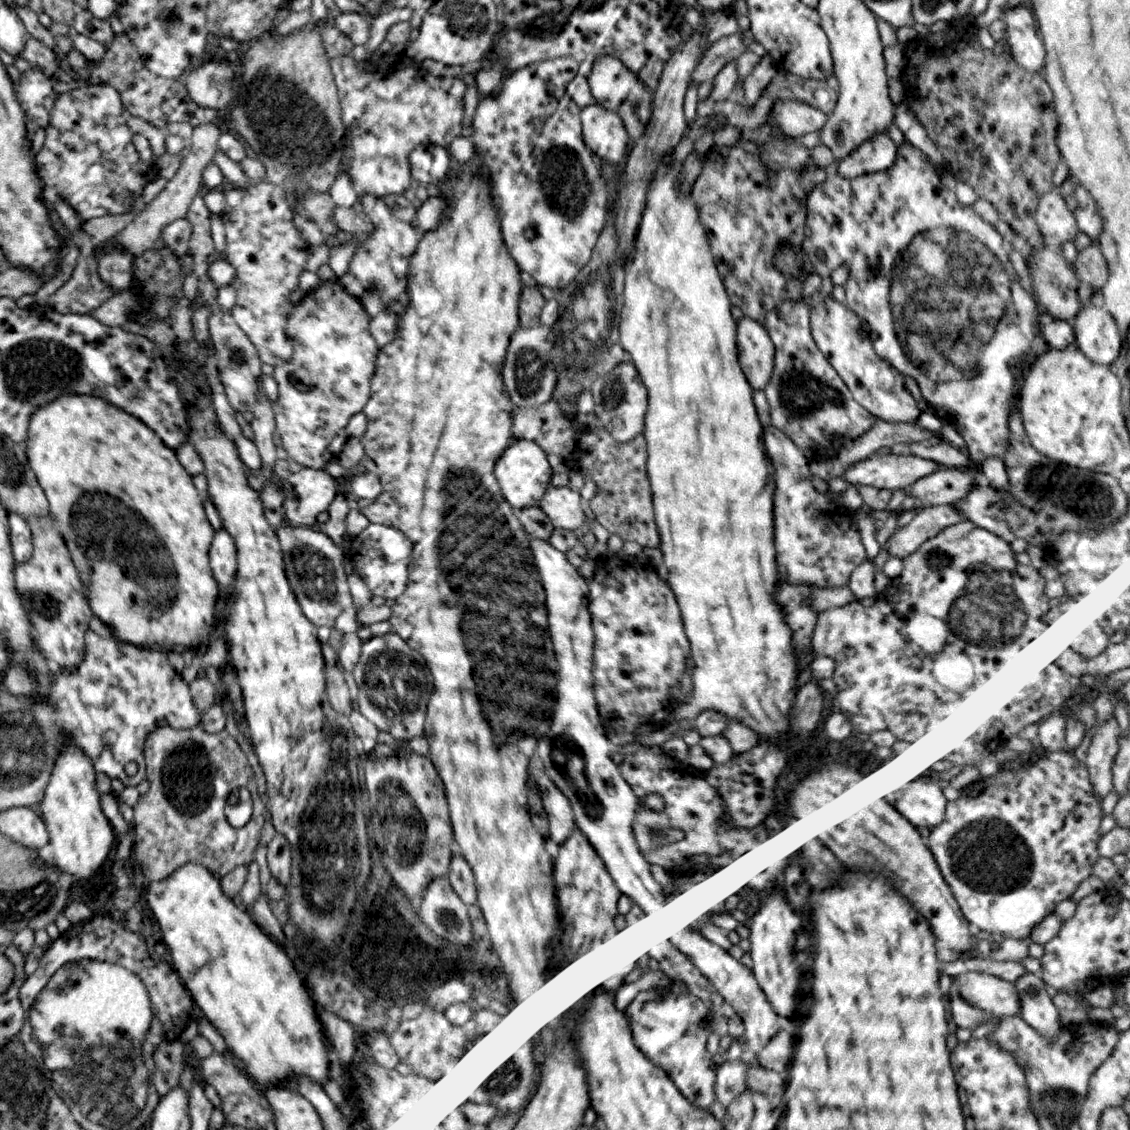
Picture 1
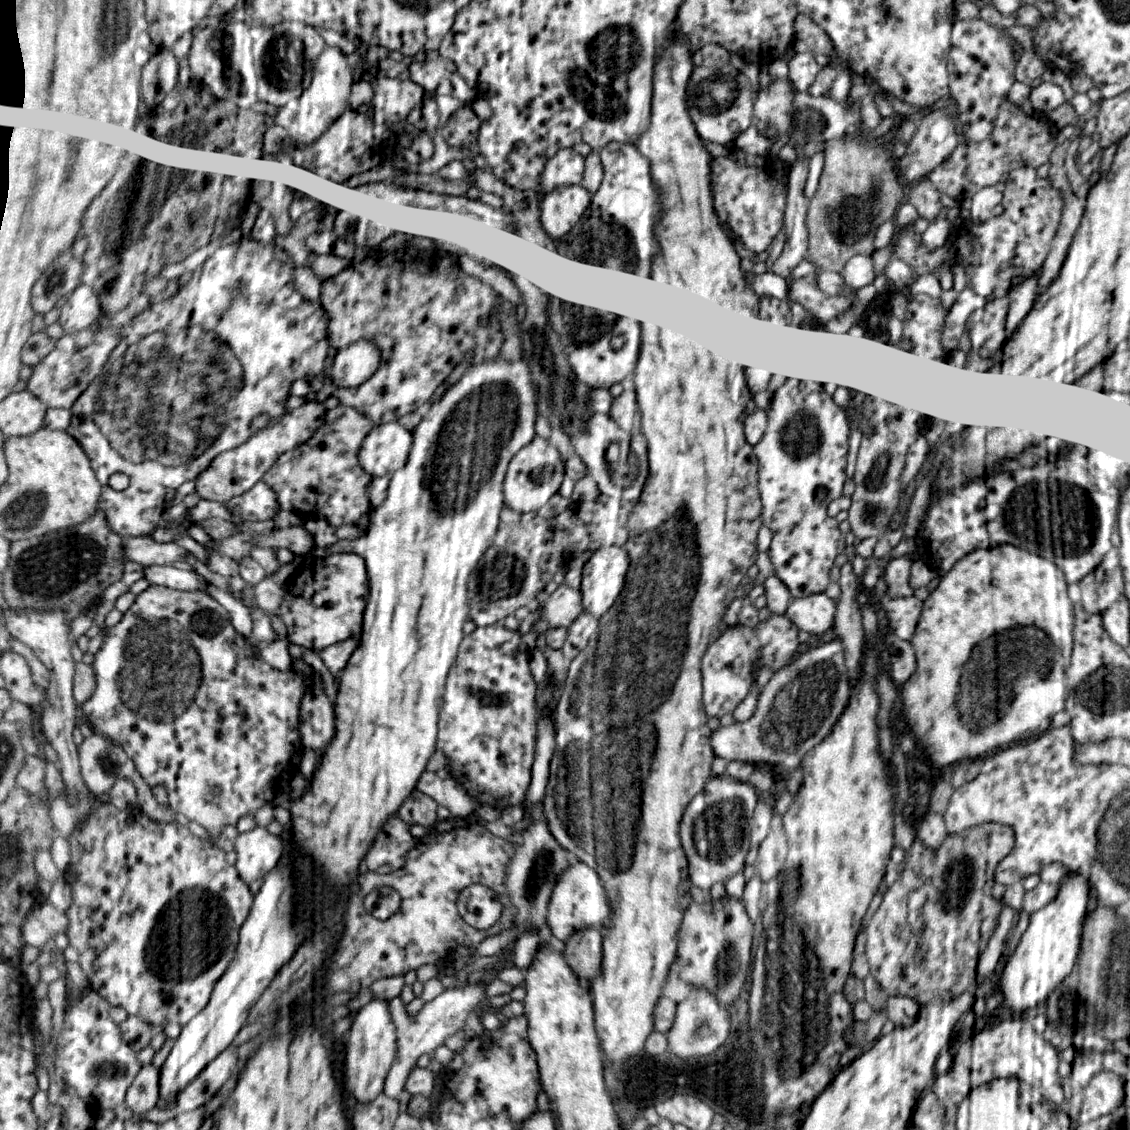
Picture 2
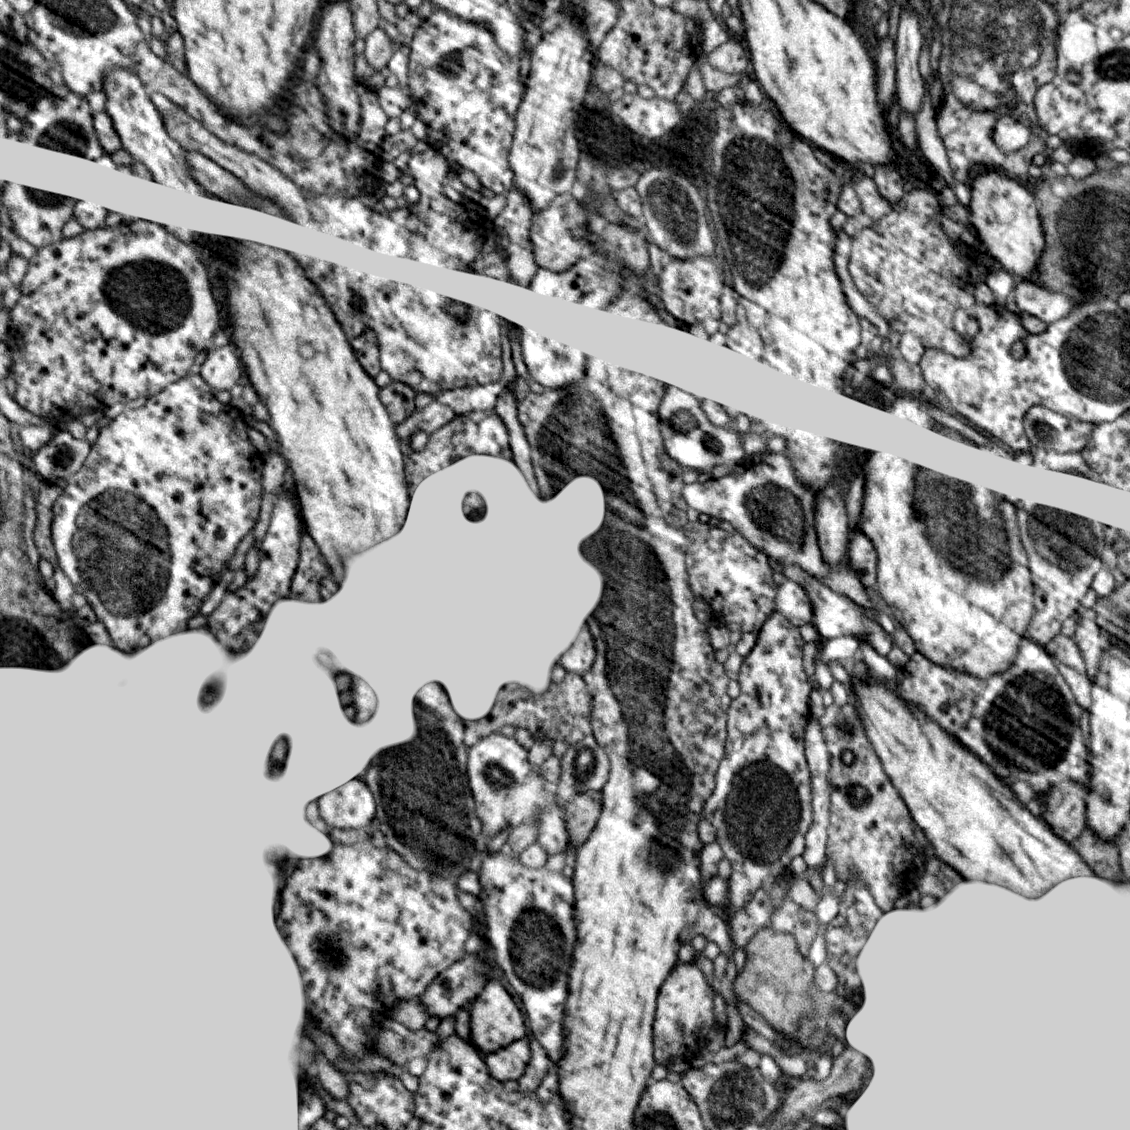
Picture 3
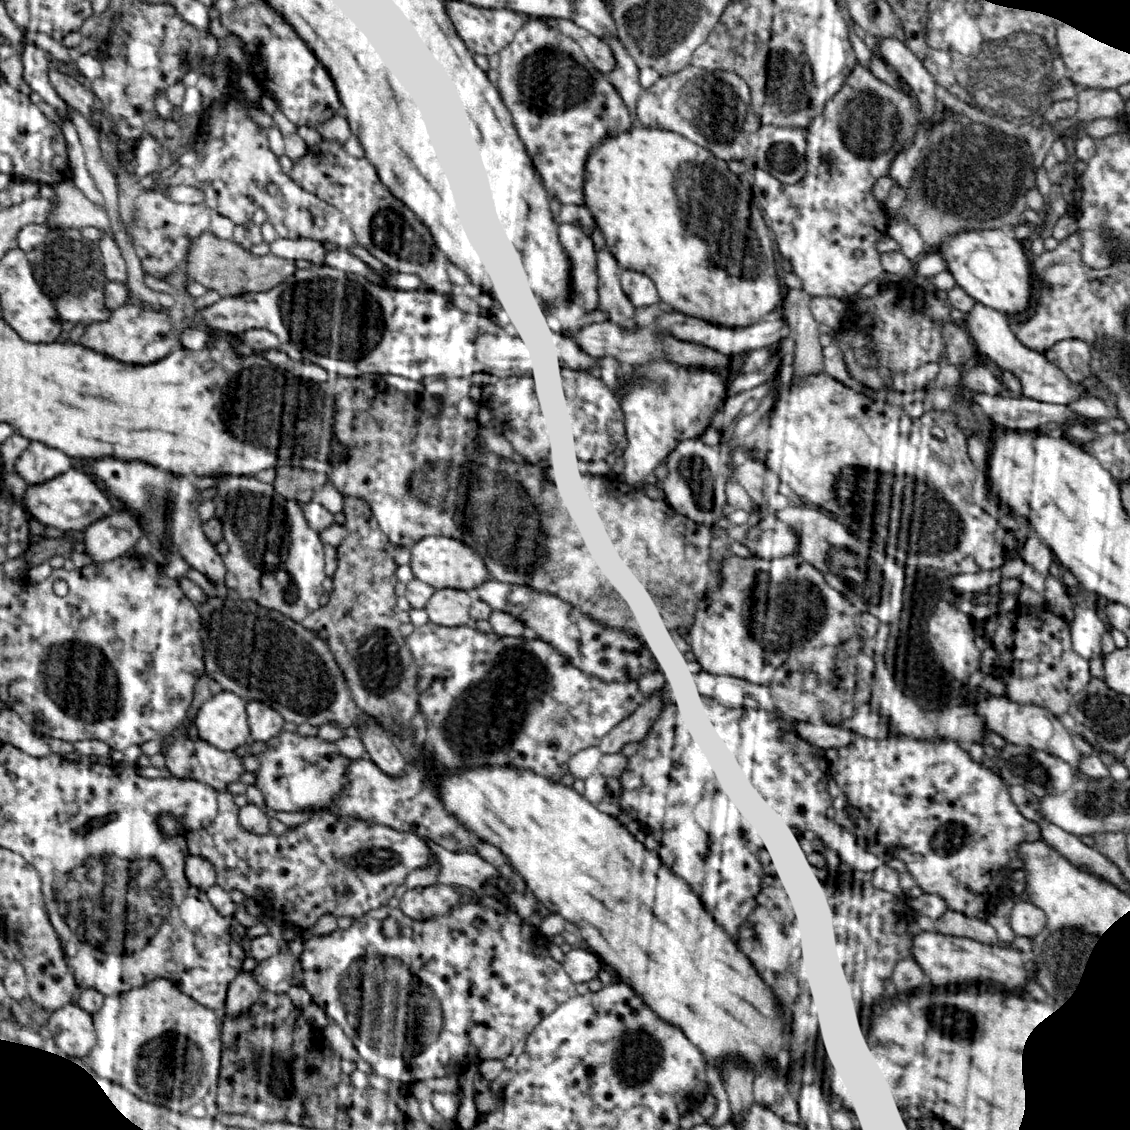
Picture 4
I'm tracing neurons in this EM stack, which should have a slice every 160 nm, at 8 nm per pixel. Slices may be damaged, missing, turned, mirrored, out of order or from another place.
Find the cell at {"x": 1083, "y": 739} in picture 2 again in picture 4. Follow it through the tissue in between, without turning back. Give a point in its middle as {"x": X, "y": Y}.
{"x": 712, "y": 110}

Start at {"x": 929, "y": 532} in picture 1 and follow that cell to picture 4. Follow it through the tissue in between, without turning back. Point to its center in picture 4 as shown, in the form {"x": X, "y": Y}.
{"x": 274, "y": 975}

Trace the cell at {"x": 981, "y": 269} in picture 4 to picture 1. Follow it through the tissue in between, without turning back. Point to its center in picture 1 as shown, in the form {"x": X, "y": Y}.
{"x": 84, "y": 845}

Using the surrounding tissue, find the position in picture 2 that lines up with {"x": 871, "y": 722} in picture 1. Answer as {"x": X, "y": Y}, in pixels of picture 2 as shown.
{"x": 286, "y": 782}

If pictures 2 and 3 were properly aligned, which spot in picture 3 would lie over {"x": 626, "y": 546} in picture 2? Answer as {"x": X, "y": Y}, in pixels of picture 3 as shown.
{"x": 601, "y": 690}

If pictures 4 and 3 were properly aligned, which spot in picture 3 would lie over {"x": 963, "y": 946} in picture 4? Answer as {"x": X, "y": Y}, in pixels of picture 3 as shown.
{"x": 340, "y": 17}

